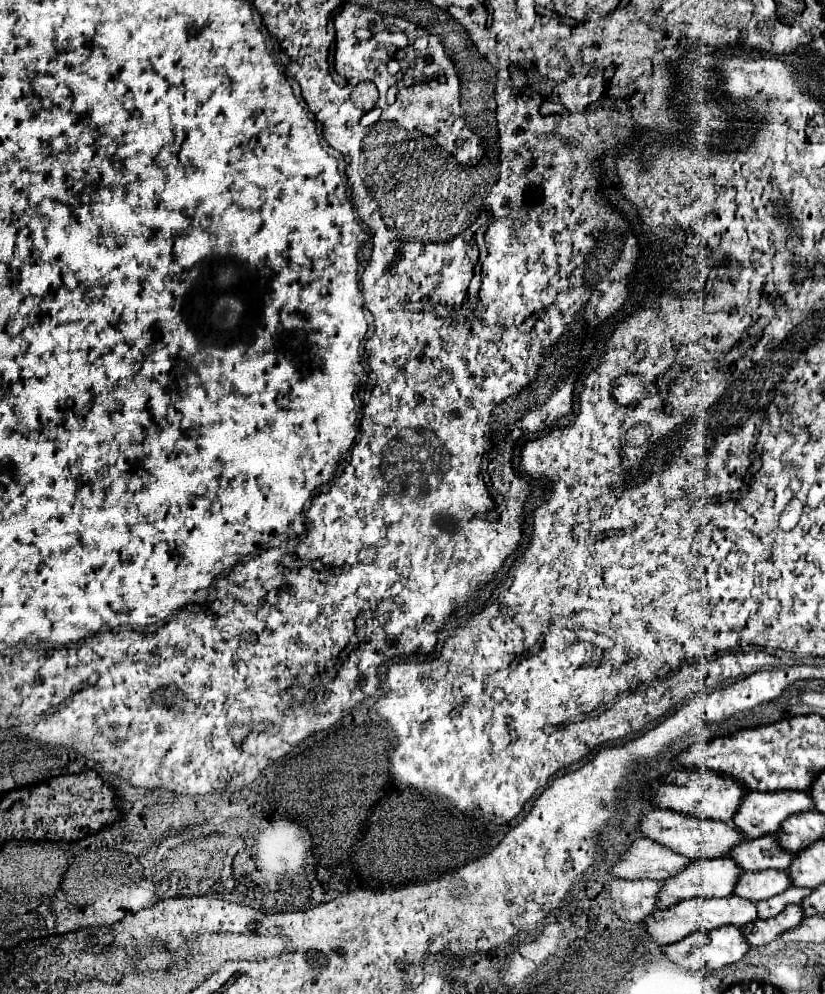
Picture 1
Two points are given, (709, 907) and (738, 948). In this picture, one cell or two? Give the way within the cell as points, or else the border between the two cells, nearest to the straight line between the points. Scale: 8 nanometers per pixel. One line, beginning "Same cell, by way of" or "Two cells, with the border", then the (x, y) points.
Two cells, with the border (665, 946), (680, 942), (684, 937), (699, 930), (711, 931), (712, 929), (728, 925), (742, 927)

